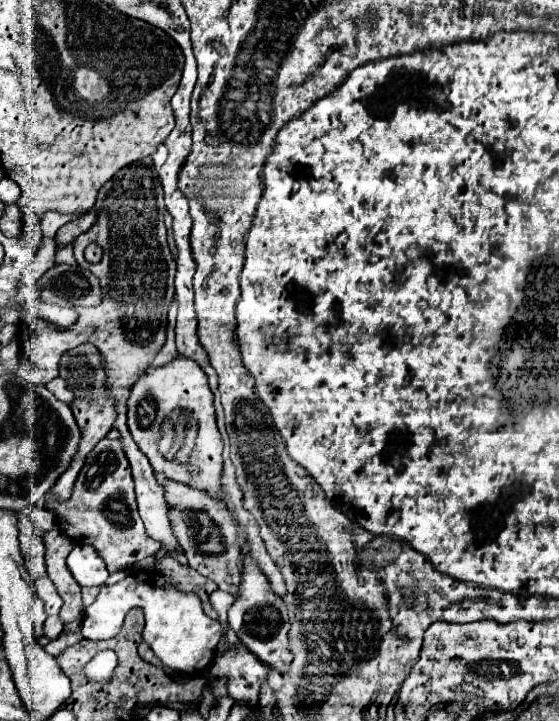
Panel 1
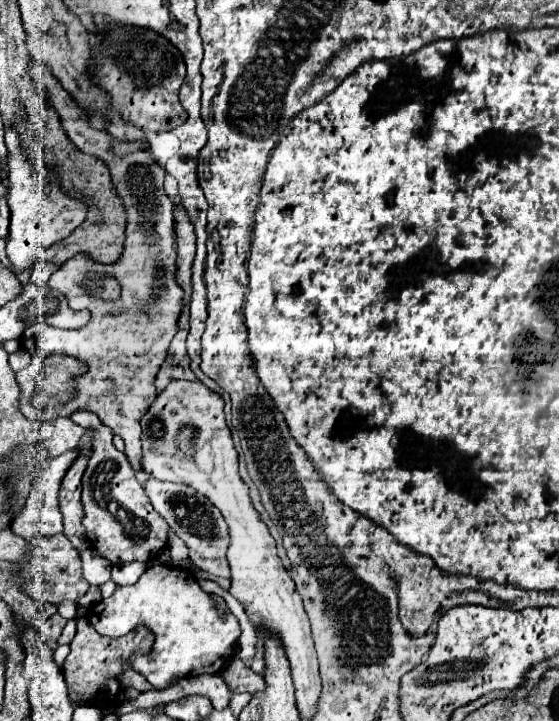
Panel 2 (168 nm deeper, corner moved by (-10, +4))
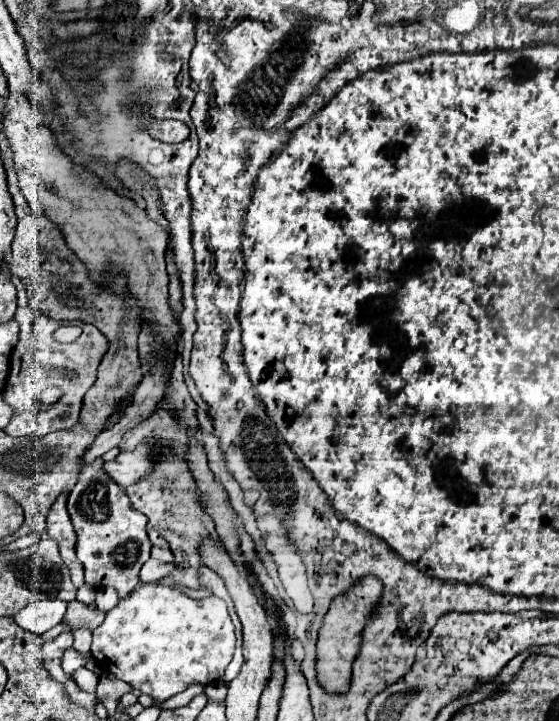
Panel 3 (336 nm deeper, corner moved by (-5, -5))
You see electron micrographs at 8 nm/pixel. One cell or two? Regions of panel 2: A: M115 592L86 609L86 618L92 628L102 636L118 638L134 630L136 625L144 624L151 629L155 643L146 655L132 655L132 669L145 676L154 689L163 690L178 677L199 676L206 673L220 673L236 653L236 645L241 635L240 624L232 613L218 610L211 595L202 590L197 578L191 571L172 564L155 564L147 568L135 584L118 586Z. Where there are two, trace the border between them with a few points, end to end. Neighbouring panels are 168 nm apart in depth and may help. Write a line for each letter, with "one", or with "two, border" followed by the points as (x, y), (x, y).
A: one

